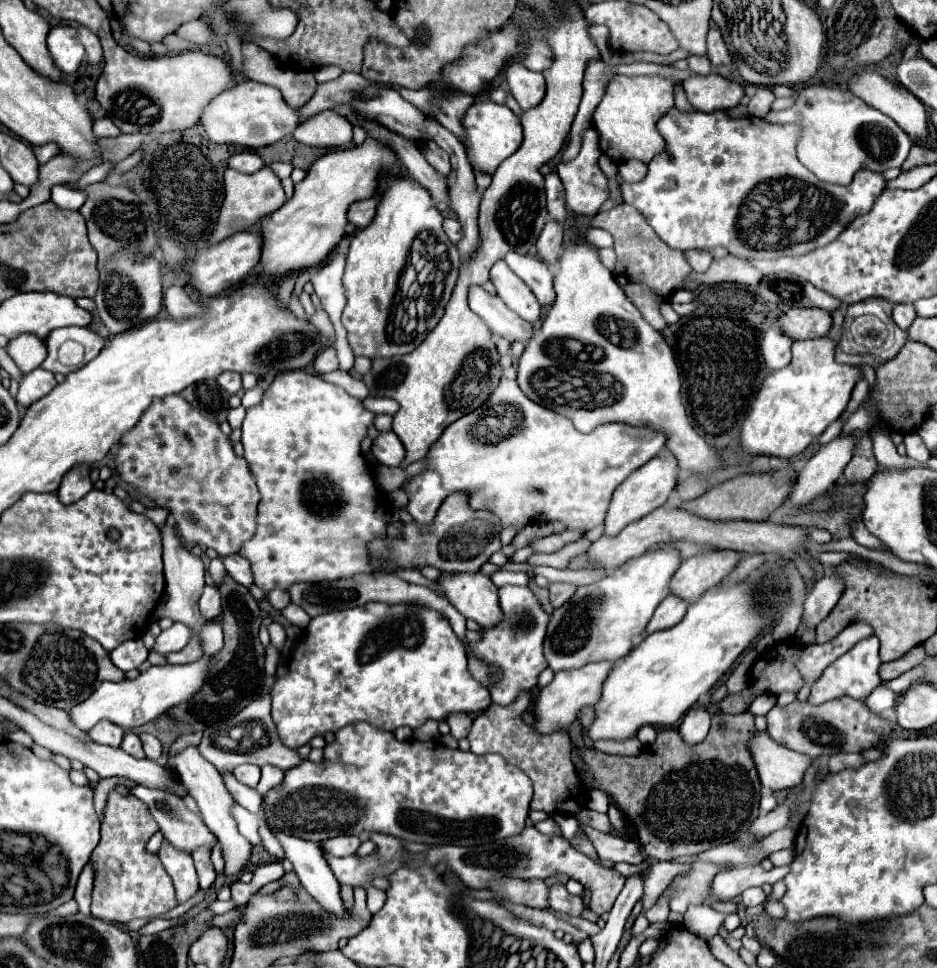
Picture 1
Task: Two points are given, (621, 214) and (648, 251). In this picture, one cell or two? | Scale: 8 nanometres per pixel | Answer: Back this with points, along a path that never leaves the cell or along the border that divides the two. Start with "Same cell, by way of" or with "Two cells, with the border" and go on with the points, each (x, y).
Same cell, by way of (630, 235)

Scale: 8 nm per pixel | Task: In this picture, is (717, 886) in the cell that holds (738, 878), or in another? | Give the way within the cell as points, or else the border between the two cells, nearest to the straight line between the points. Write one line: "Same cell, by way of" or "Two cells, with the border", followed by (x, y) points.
Same cell, by way of (727, 881)

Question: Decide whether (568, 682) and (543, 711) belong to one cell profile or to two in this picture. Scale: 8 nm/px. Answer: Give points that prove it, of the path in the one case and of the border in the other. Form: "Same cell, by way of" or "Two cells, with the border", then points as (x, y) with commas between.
Same cell, by way of (557, 694)

